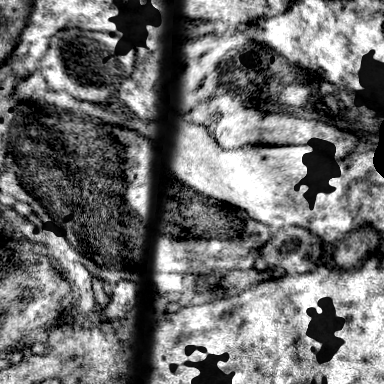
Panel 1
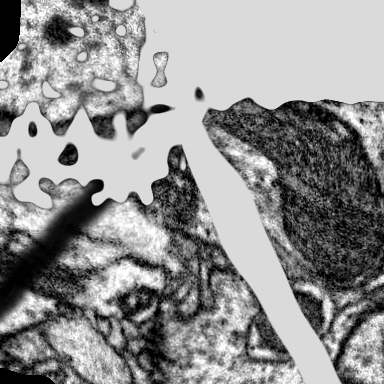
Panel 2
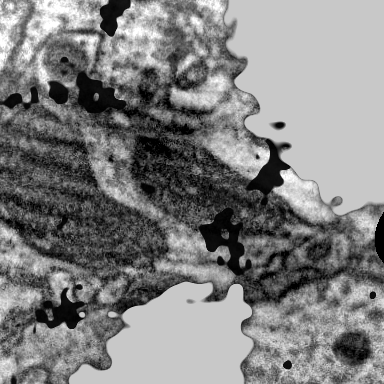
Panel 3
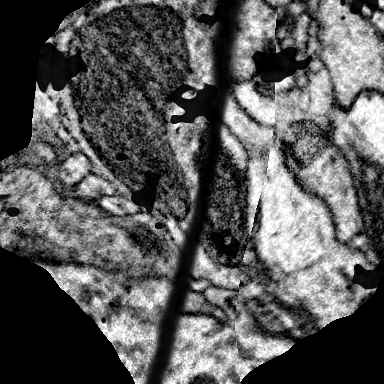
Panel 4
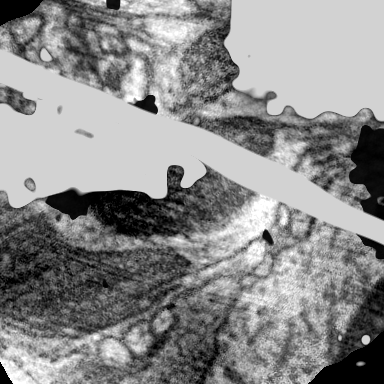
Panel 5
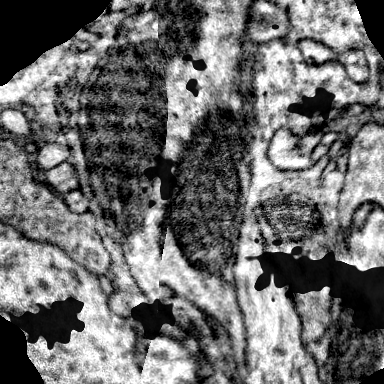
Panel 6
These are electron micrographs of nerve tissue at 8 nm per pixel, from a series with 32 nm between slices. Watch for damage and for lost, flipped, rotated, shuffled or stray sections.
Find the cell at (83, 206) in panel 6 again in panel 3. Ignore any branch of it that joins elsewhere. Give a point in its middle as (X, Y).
(114, 290)

